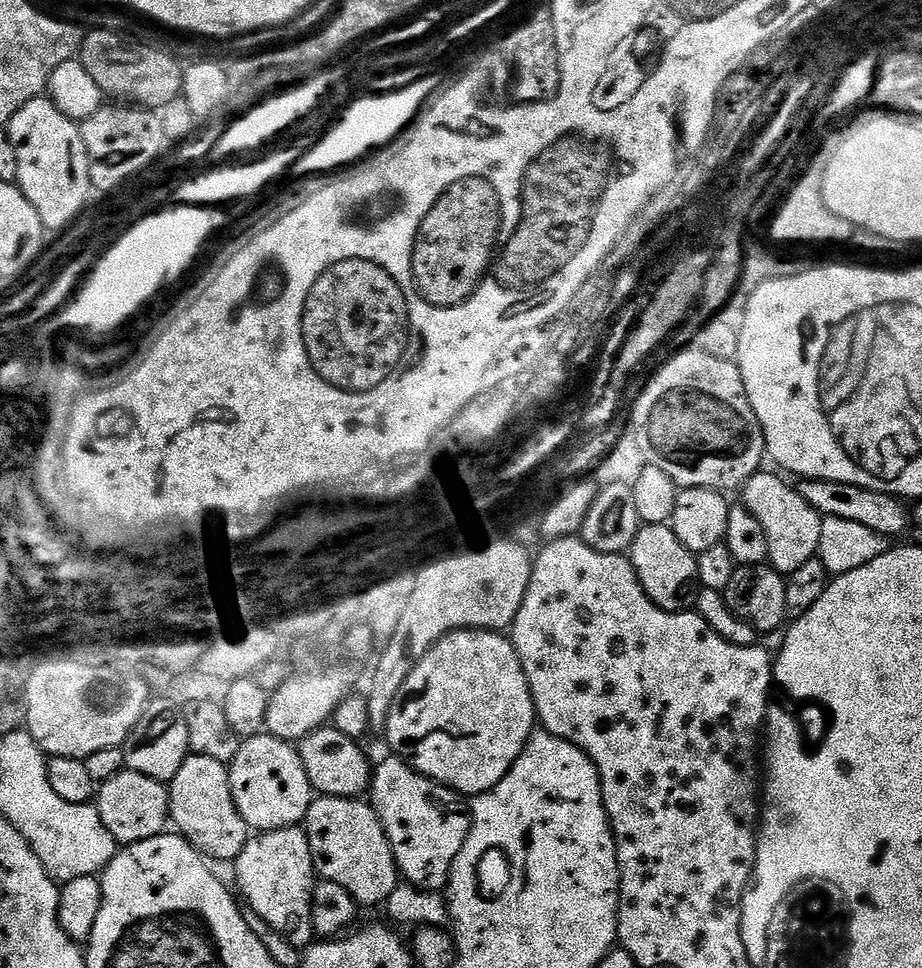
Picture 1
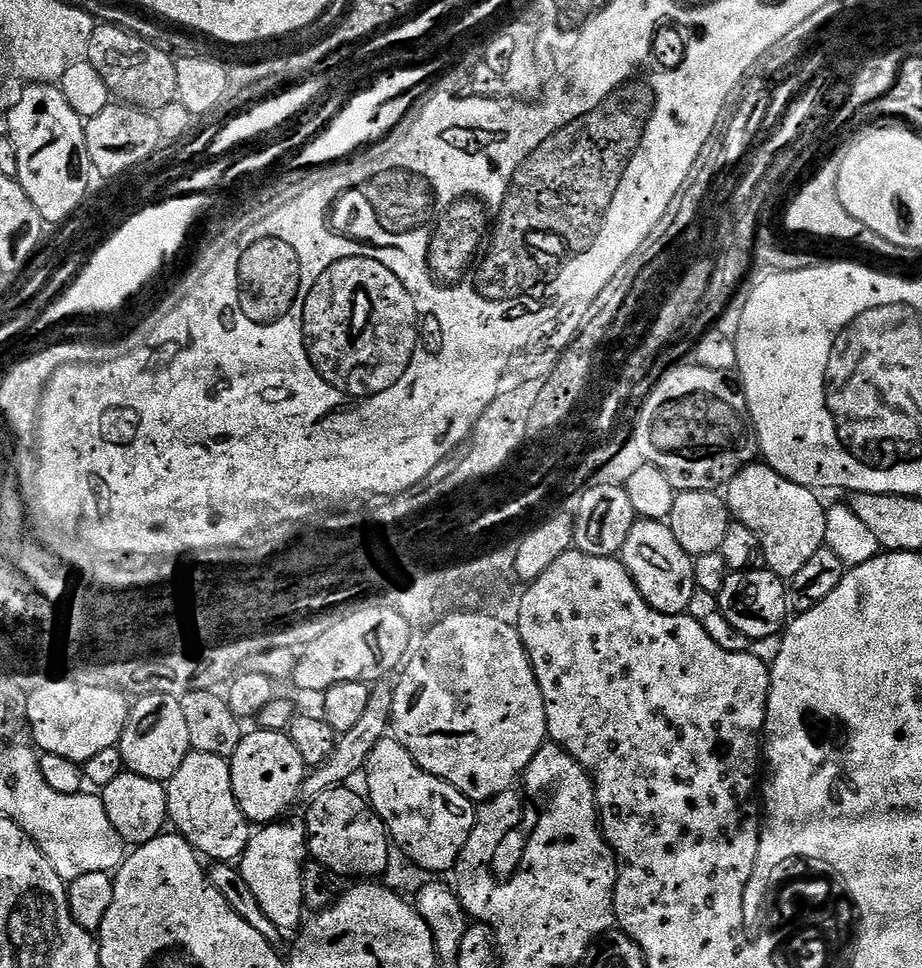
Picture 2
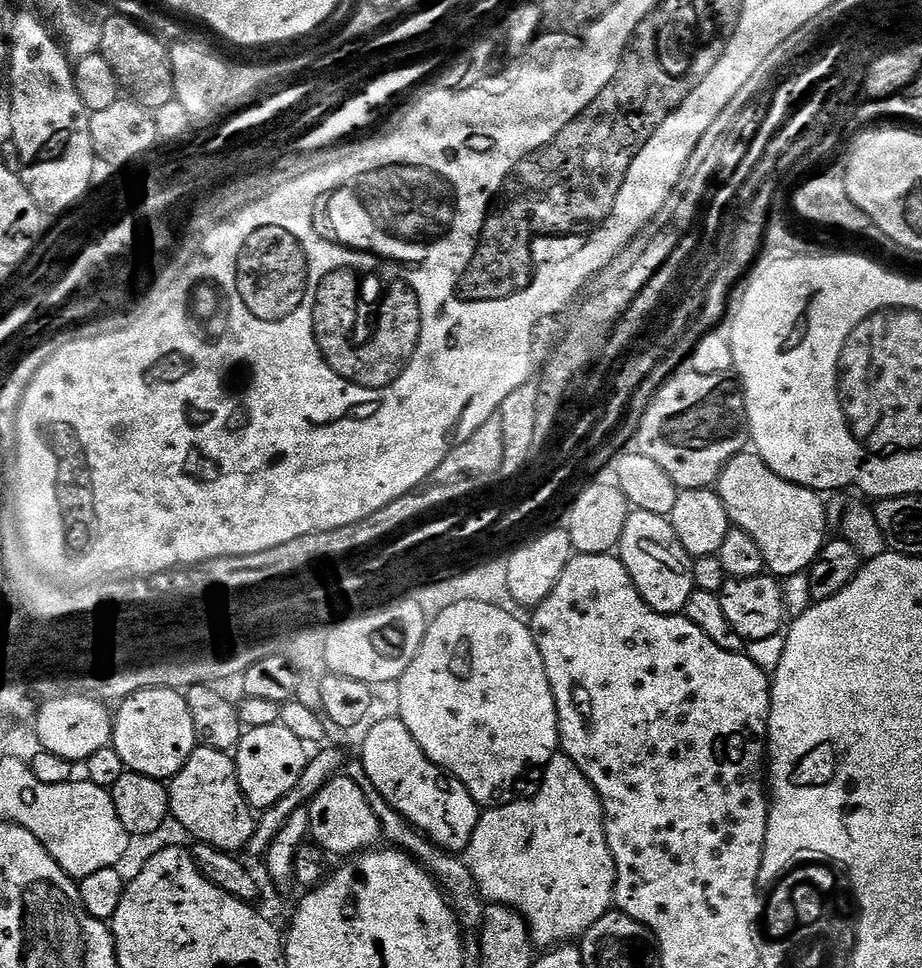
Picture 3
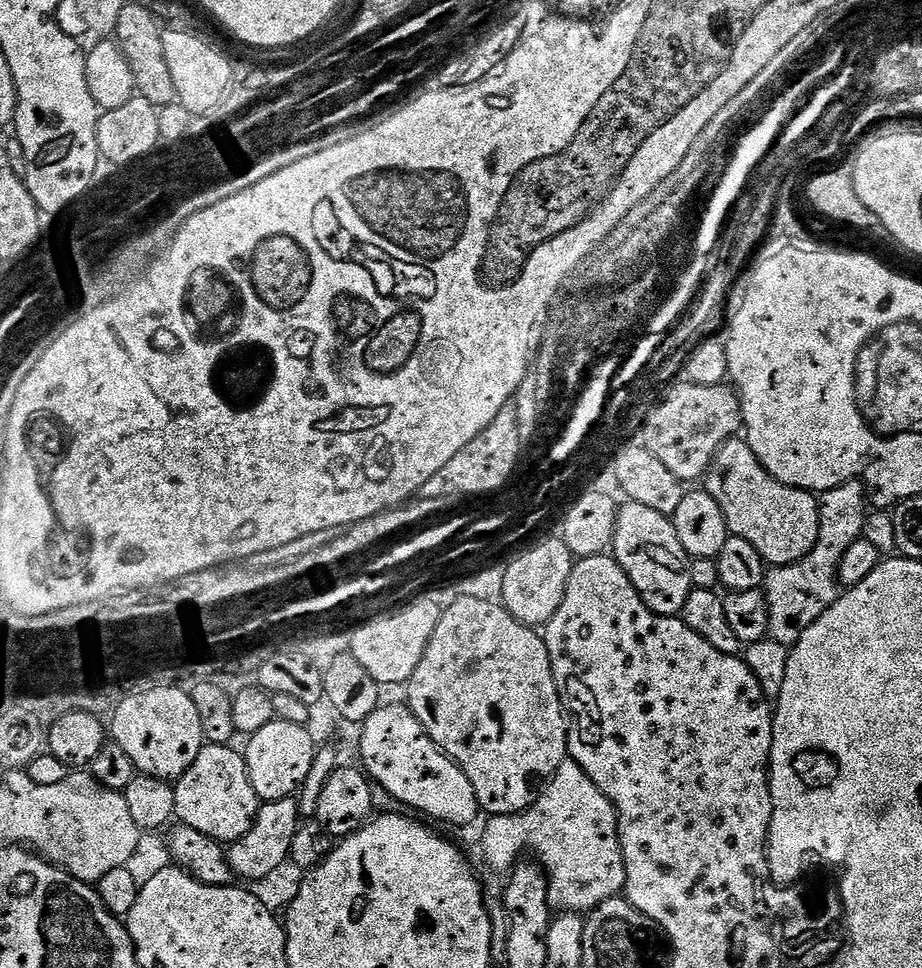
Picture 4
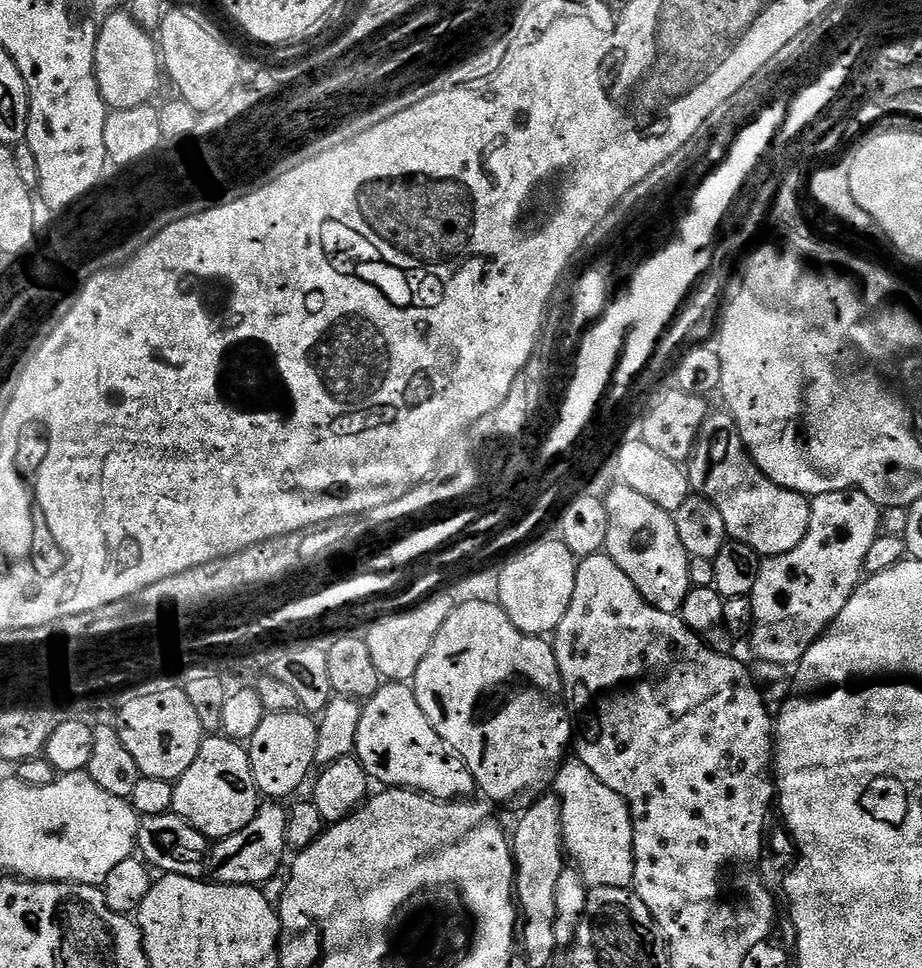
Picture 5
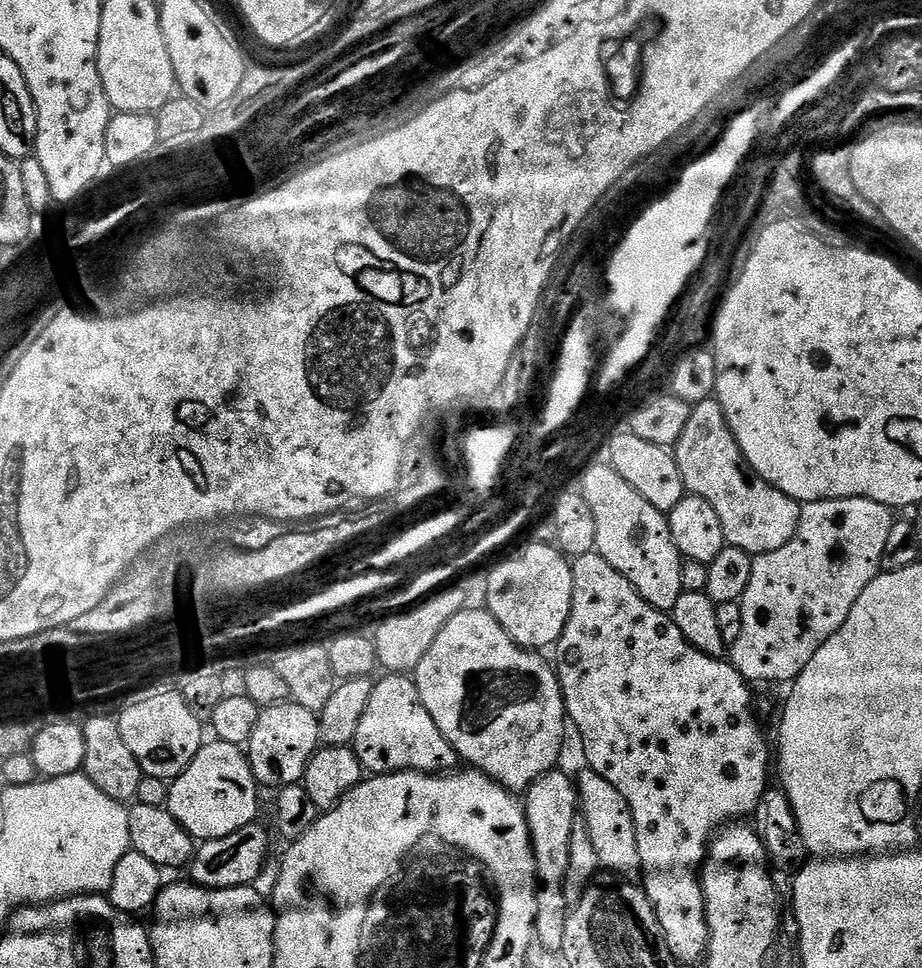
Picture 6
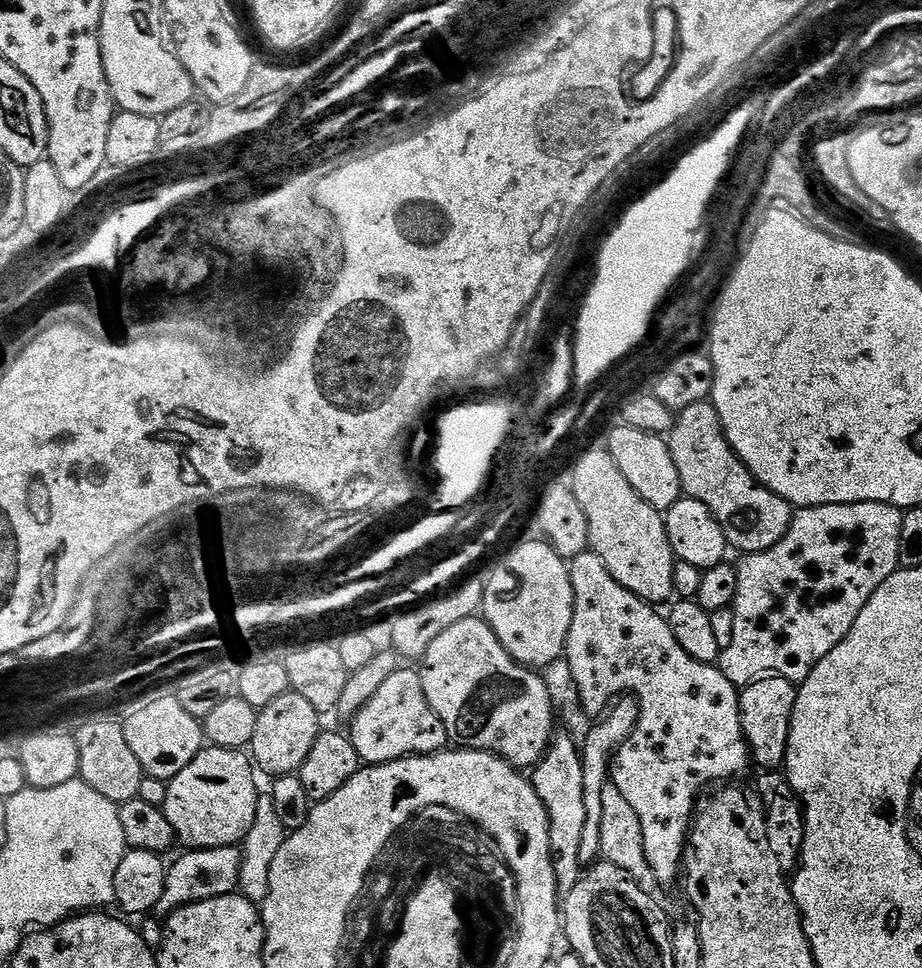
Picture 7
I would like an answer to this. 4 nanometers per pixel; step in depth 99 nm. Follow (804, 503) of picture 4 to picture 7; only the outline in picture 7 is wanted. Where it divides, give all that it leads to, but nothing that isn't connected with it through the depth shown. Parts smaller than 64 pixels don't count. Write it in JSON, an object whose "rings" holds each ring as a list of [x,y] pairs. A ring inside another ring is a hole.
{"rings":[[[708,400],[686,406],[675,417],[672,431],[667,433],[670,458],[678,466],[683,495],[704,503],[710,514],[718,518],[729,545],[740,554],[770,550],[786,534],[792,524],[793,505],[774,494],[738,458],[724,433],[718,410]]]}

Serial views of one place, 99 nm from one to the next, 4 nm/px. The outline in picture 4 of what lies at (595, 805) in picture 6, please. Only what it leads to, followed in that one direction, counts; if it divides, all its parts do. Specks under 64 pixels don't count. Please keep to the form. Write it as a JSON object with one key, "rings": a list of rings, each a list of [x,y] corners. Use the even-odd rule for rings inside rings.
{"rings":[[[571,758],[564,760],[562,766],[547,781],[544,793],[537,795],[525,812],[516,816],[493,816],[484,828],[484,856],[492,868],[511,869],[521,859],[524,851],[533,852],[535,859],[548,877],[548,903],[560,912],[587,914],[602,902],[619,897],[626,882],[626,866],[622,856],[618,816],[616,808],[594,786],[594,782]]]}

